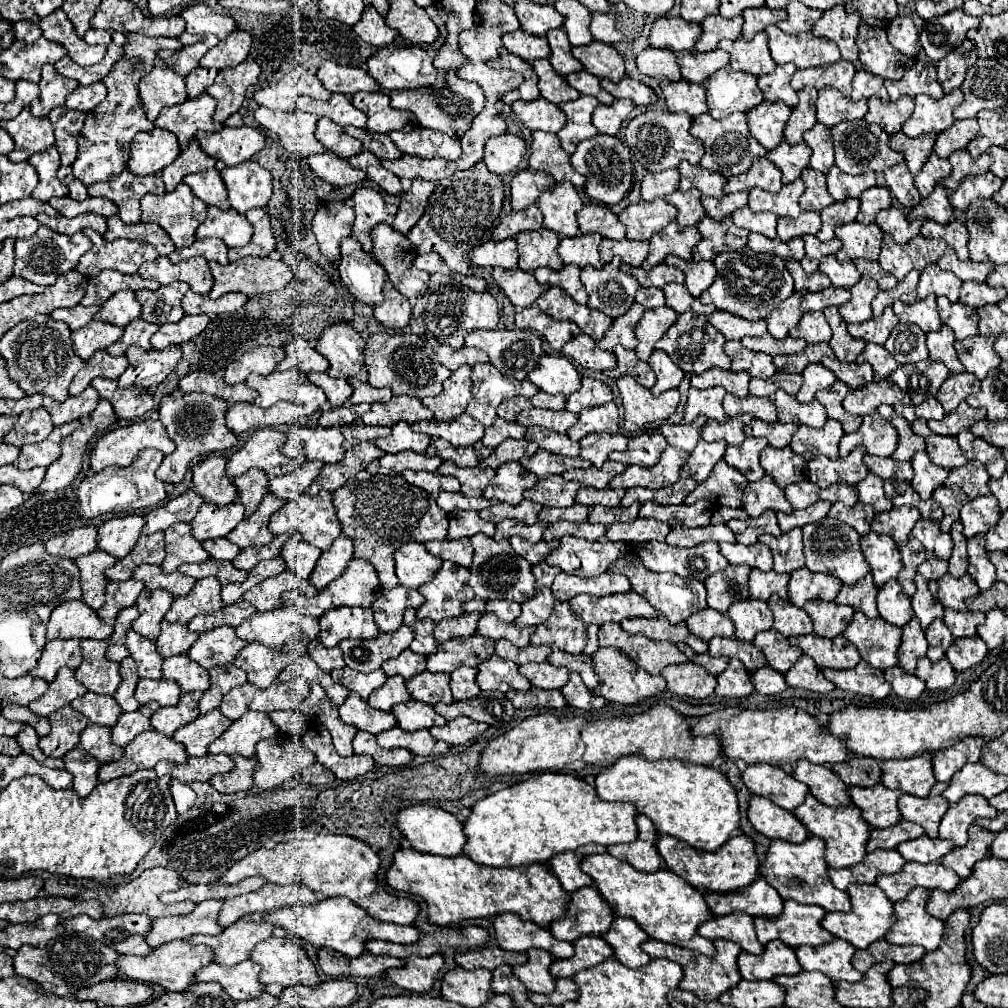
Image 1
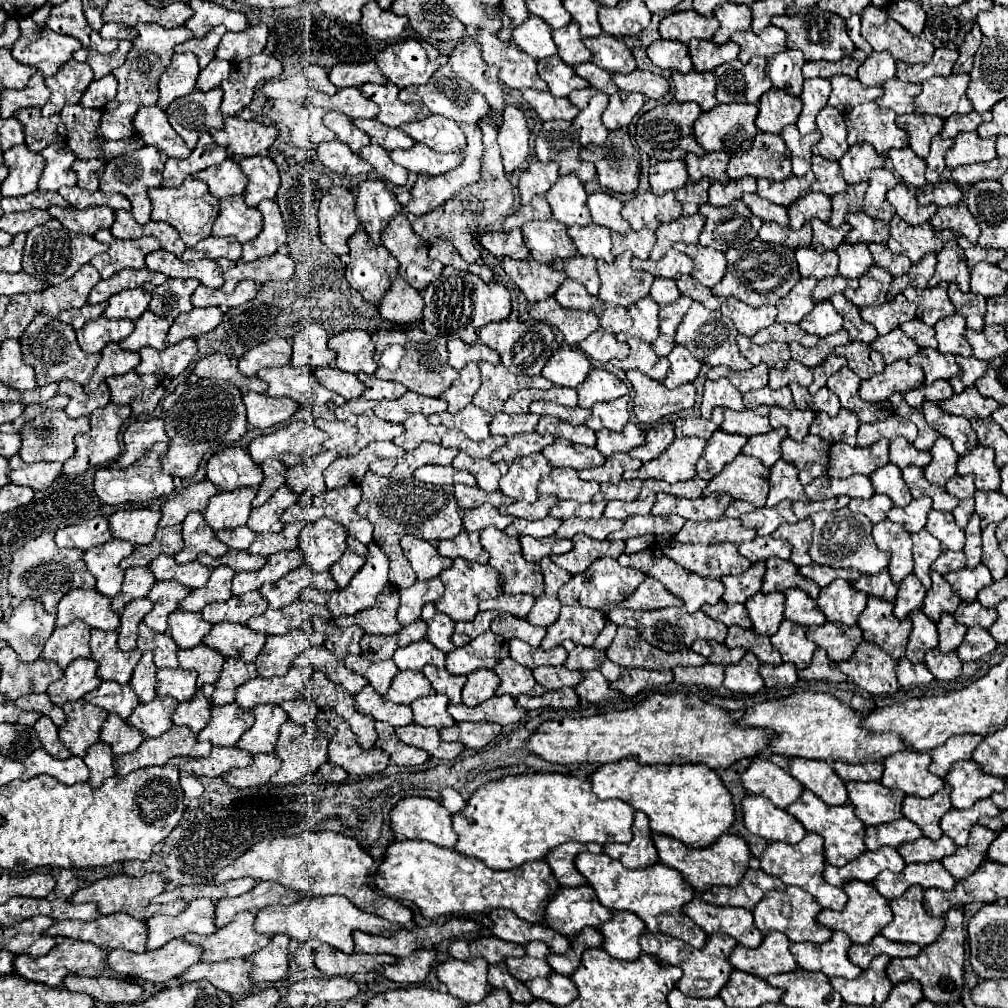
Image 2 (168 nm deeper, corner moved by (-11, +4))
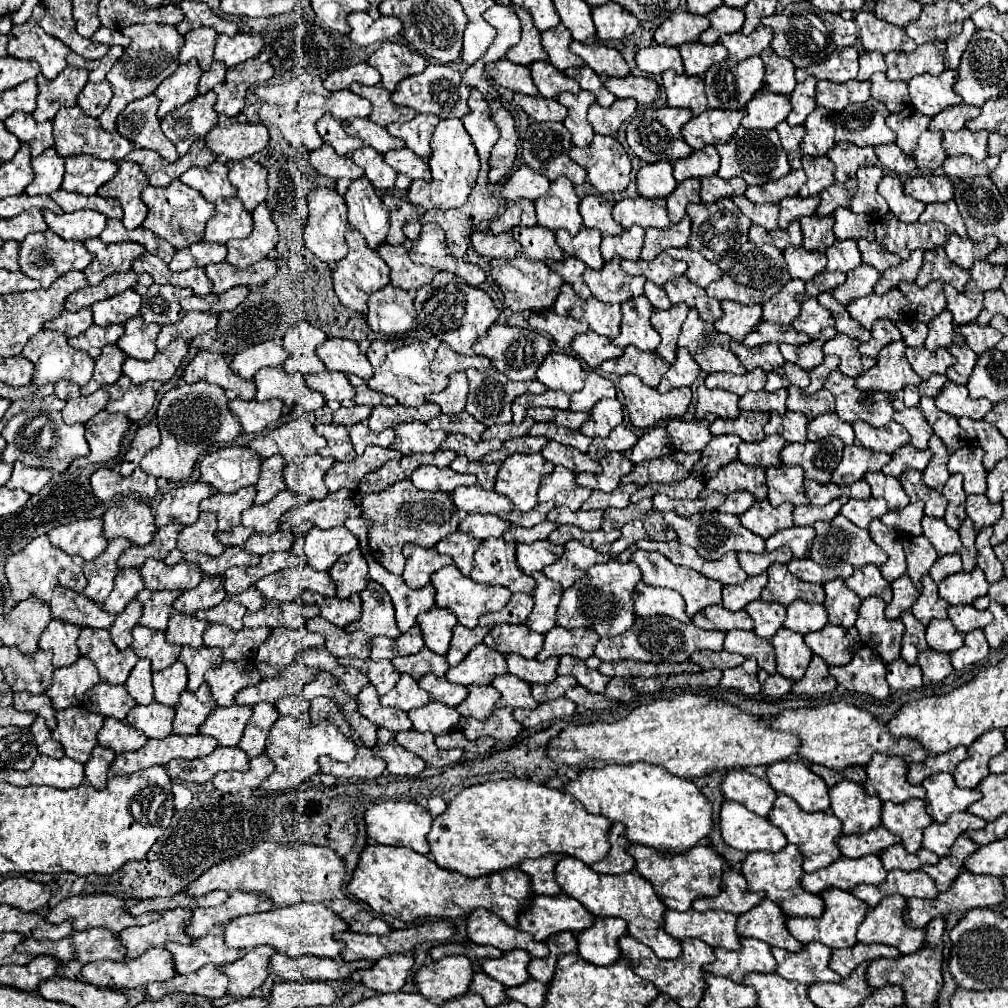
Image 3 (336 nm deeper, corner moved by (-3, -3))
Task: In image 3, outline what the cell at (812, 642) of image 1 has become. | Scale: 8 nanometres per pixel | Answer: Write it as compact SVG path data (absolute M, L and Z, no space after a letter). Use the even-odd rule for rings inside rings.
M825 625L821 631L807 633L805 643L815 655L823 657L827 665L847 665L861 647L861 639L855 627L843 629L835 625Z

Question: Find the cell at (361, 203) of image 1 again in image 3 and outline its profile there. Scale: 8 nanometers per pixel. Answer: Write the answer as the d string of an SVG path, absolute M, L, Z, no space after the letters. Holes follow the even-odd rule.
M367 177L351 181L345 201L349 207L349 225L363 233L371 249L377 249L389 231L389 211L371 187L371 181Z

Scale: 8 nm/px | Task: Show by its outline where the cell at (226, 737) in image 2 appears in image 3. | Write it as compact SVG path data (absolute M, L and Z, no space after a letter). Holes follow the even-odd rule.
M243 705L215 707L215 711L199 725L199 733L217 737L219 745L223 747L237 745L243 737L243 729L251 713L253 713L251 707L243 707Z

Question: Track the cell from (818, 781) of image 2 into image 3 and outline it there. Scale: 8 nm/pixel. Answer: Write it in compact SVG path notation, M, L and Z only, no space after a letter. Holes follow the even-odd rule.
M779 761L767 769L769 785L787 797L791 797L803 811L829 809L829 789L805 763Z

